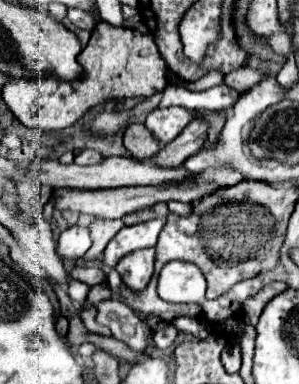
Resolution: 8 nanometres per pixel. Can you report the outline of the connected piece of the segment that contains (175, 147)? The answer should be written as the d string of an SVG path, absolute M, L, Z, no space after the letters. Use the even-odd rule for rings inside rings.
M194 118L184 130L182 134L178 134L170 144L166 144L156 156L150 158L150 162L158 164L158 166L182 166L186 158L190 158L192 154L200 152L204 142L206 142L206 120L204 118Z

